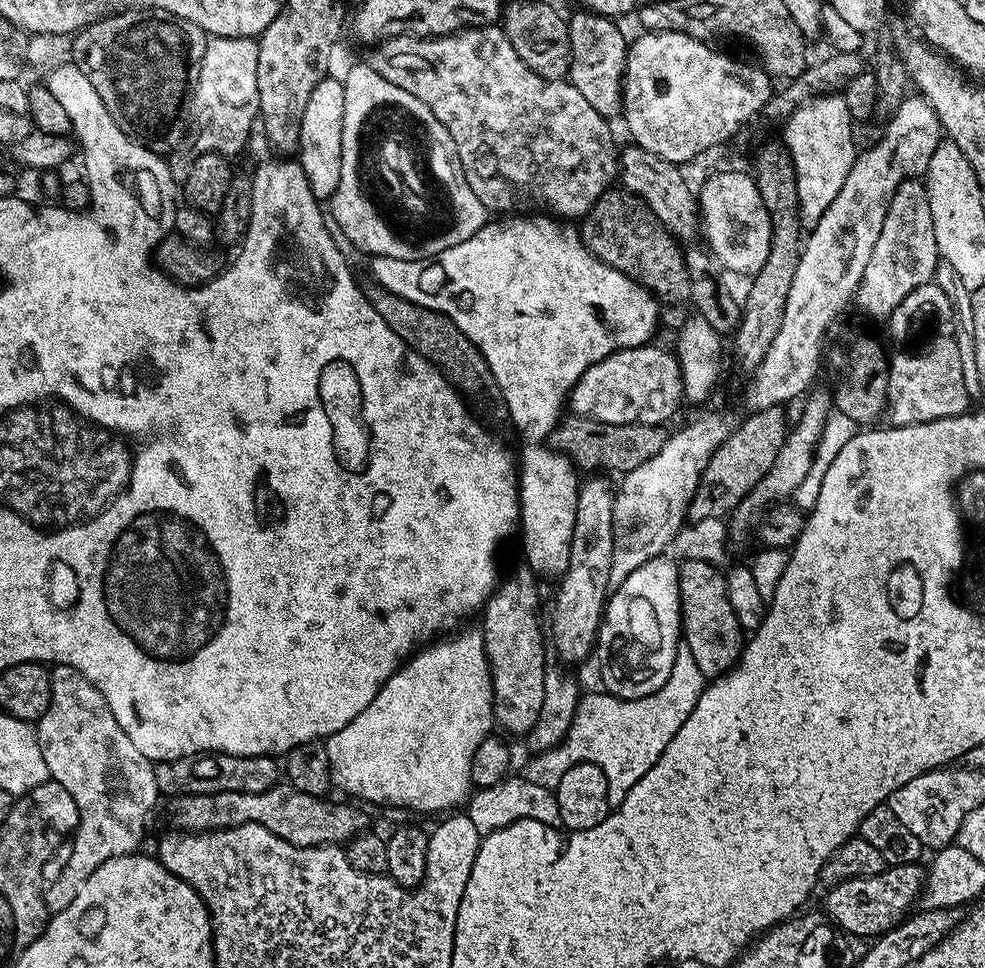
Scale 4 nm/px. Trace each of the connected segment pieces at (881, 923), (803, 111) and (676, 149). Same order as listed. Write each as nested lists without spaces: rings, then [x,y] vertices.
[[[919,863],[894,864],[873,876],[859,876],[843,880],[838,886],[827,889],[824,904],[828,907],[827,919],[841,933],[849,932],[854,938],[875,938],[889,932],[905,919],[911,904],[917,903],[924,887],[925,869]]]
[[[843,95],[813,96],[802,103],[783,125],[782,143],[792,159],[796,175],[796,198],[805,217],[815,217],[825,204],[838,198],[850,166],[854,166],[858,147],[854,144],[852,127],[854,121],[849,114]]]
[[[655,30],[641,31],[641,36],[637,40],[631,41],[628,49],[628,61],[624,67],[624,82],[622,85],[622,117],[624,116],[624,124],[628,127],[628,132],[632,135],[631,143],[642,150],[648,150],[658,158],[662,158],[666,162],[679,165],[686,163],[688,159],[694,158],[696,154],[701,154],[702,150],[706,150],[708,146],[715,144],[723,144],[731,141],[732,135],[739,130],[740,124],[744,124],[752,115],[763,113],[769,99],[774,93],[772,87],[773,81],[770,79],[763,67],[757,66],[755,63],[747,64],[744,60],[735,60],[732,56],[727,56],[724,52],[719,52],[716,48],[711,48],[711,43],[704,40],[695,40],[692,36],[686,35],[685,32],[657,32]]]

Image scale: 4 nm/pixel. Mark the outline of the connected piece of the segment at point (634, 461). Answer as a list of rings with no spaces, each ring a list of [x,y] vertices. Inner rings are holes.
[[[568,414],[549,434],[547,443],[553,452],[564,453],[577,469],[609,468],[615,474],[623,474],[634,470],[634,466],[642,466],[642,462],[662,450],[666,439],[664,431],[654,424],[607,424],[589,420],[587,416]]]

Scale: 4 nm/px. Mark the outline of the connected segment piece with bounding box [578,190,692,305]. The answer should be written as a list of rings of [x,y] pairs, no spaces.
[[[603,192],[598,202],[594,202],[594,206],[579,221],[578,231],[580,241],[588,247],[588,251],[647,288],[661,305],[680,304],[683,300],[685,303],[691,297],[681,245],[665,230],[662,222],[658,222],[650,206],[632,192]]]

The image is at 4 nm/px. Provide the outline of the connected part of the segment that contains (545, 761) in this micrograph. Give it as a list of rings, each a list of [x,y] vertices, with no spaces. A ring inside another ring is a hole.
[[[677,644],[674,666],[670,678],[654,694],[637,700],[622,700],[619,696],[605,694],[597,690],[581,695],[576,713],[570,722],[570,730],[564,740],[554,748],[535,753],[532,761],[522,769],[524,779],[534,782],[534,786],[546,786],[555,790],[562,782],[562,774],[575,764],[593,764],[606,774],[609,805],[619,806],[622,798],[658,762],[662,750],[670,746],[674,734],[686,722],[694,710],[698,698],[706,687],[706,678],[698,670],[698,661],[690,654],[690,646]]]

